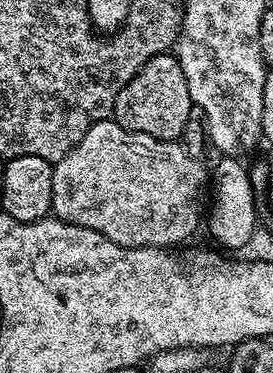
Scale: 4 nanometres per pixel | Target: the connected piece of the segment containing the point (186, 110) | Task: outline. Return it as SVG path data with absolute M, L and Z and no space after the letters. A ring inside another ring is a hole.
M160 52L139 69L127 86L119 90L112 119L132 132L147 134L156 140L177 142L183 134L183 126L187 126L193 107L191 90L187 90L187 78L183 78L183 66L179 66L176 55Z

